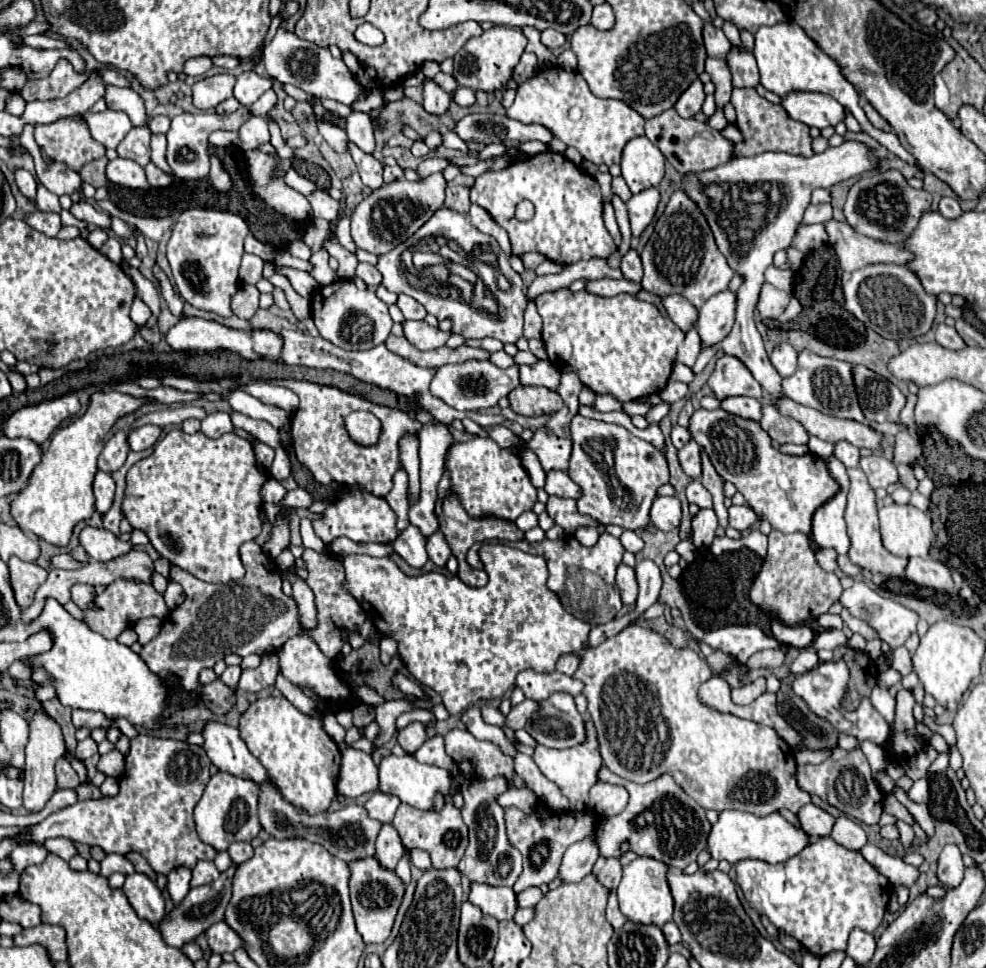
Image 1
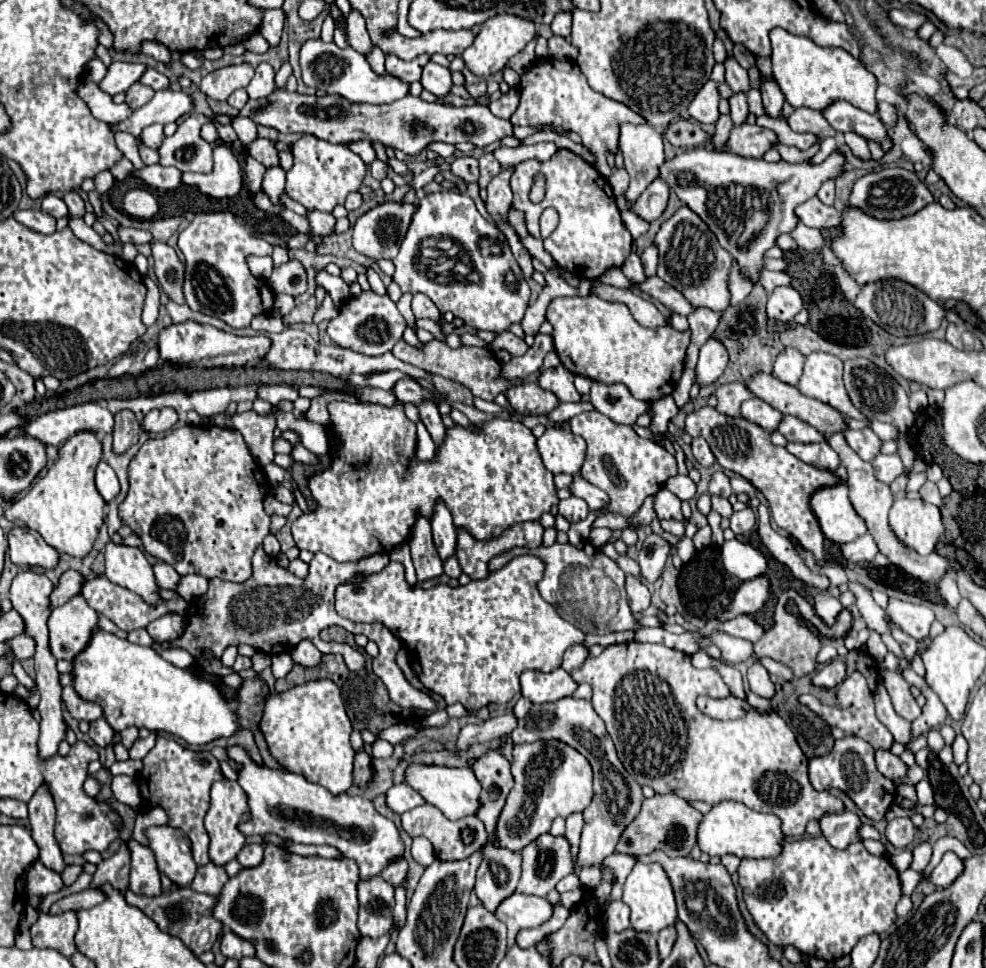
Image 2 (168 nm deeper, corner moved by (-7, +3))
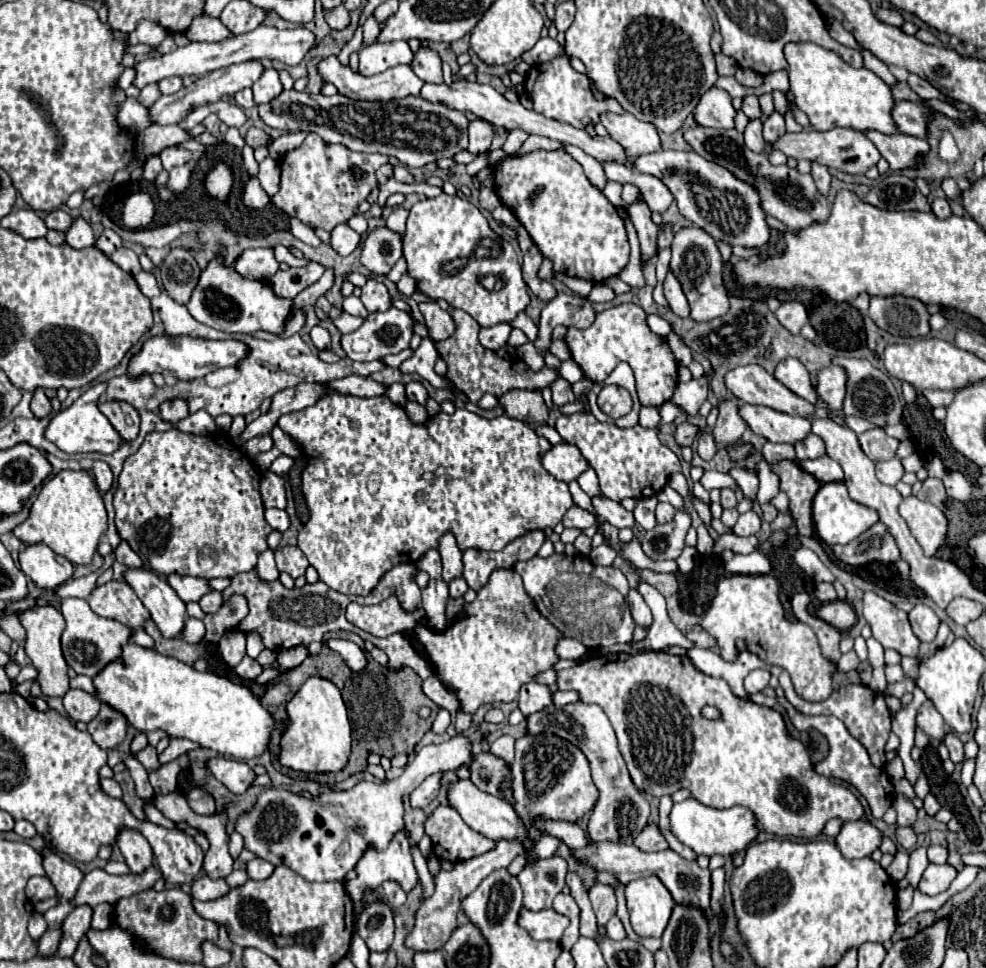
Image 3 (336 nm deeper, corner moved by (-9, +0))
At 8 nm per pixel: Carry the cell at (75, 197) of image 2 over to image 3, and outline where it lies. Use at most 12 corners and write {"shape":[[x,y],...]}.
{"shape":[[76,219],[66,233],[72,249],[94,245],[90,223]]}

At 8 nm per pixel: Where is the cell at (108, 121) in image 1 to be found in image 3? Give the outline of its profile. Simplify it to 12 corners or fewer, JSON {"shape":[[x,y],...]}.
{"shape":[[244,61],[200,77],[150,107],[154,123],[174,125],[192,107],[252,87],[264,73]]}

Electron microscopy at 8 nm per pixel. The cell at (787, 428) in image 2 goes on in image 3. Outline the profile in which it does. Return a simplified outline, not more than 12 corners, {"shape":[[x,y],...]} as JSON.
{"shape":[[808,435],[796,443],[798,459],[820,459],[826,455],[824,441]]}

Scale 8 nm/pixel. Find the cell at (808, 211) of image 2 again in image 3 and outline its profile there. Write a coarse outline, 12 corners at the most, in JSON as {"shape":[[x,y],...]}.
{"shape":[[696,125],[684,141],[760,195],[792,229],[828,217],[812,175],[774,167],[736,129]]}

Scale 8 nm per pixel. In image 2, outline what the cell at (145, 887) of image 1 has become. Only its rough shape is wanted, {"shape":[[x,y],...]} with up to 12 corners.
{"shape":[[128,840],[130,890],[160,896],[160,872],[150,848]]}

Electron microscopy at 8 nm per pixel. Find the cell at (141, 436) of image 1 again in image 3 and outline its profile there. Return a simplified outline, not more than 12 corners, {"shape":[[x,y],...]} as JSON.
{"shape":[[182,397],[164,401],[160,415],[164,421],[178,423],[188,415],[188,403]]}

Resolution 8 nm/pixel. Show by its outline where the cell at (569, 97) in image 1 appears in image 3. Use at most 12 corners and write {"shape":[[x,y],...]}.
{"shape":[[566,55],[534,65],[524,79],[534,111],[578,129],[600,113],[622,113],[596,101],[588,77]]}

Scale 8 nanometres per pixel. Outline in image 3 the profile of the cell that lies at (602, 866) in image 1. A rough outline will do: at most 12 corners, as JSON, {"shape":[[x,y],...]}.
{"shape":[[610,885],[590,889],[598,925],[616,913],[616,893]]}

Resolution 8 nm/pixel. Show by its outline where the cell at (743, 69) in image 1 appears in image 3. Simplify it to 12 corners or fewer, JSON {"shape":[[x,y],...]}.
{"shape":[[774,111],[764,121],[764,139],[774,145],[786,133],[784,117]]}

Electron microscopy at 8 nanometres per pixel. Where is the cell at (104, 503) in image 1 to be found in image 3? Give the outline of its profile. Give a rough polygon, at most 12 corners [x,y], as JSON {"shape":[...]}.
{"shape":[[94,461],[90,473],[102,493],[112,487],[108,463]]}

